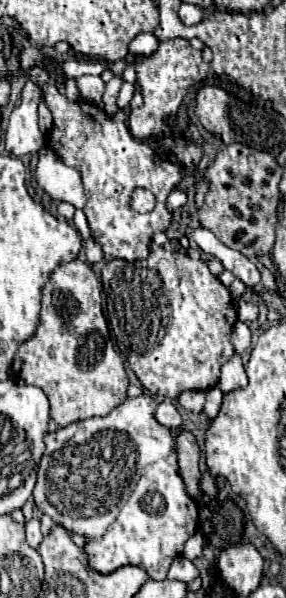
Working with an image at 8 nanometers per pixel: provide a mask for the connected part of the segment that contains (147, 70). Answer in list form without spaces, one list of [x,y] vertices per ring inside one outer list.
[[[174,38],[174,40],[166,40],[160,44],[158,52],[154,52],[152,56],[146,56],[140,64],[136,64],[136,84],[140,86],[140,92],[144,96],[144,106],[136,108],[130,112],[128,116],[128,128],[132,132],[134,138],[138,140],[148,140],[148,138],[156,138],[160,142],[160,148],[164,152],[164,156],[176,164],[180,164],[184,168],[184,182],[180,184],[180,188],[188,188],[194,186],[194,174],[196,174],[196,166],[202,158],[202,146],[196,142],[190,142],[184,136],[178,136],[172,132],[172,128],[166,124],[166,118],[178,112],[178,106],[182,104],[184,94],[196,86],[198,82],[202,82],[208,74],[210,66],[202,60],[200,50],[192,48],[188,40],[184,38]]]

